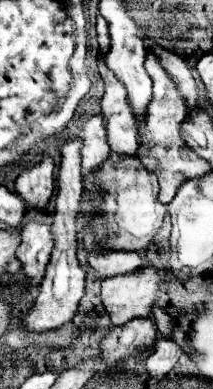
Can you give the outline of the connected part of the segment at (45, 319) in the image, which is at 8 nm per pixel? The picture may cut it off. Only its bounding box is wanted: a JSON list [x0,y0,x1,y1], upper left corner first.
[24,139,86,333]

